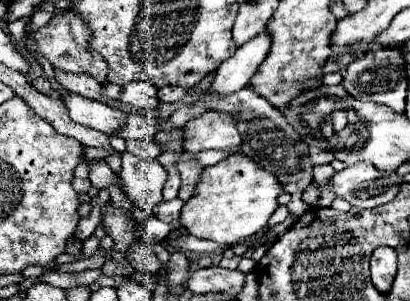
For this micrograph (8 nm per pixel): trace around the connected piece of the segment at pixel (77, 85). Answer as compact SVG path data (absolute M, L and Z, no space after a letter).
M57 71L57 83L61 83L61 87L65 87L67 91L73 91L73 93L79 93L87 99L95 99L95 101L101 101L101 103L107 103L111 105L113 99L109 99L107 95L103 95L103 87L89 75L73 75L73 73L61 73Z

